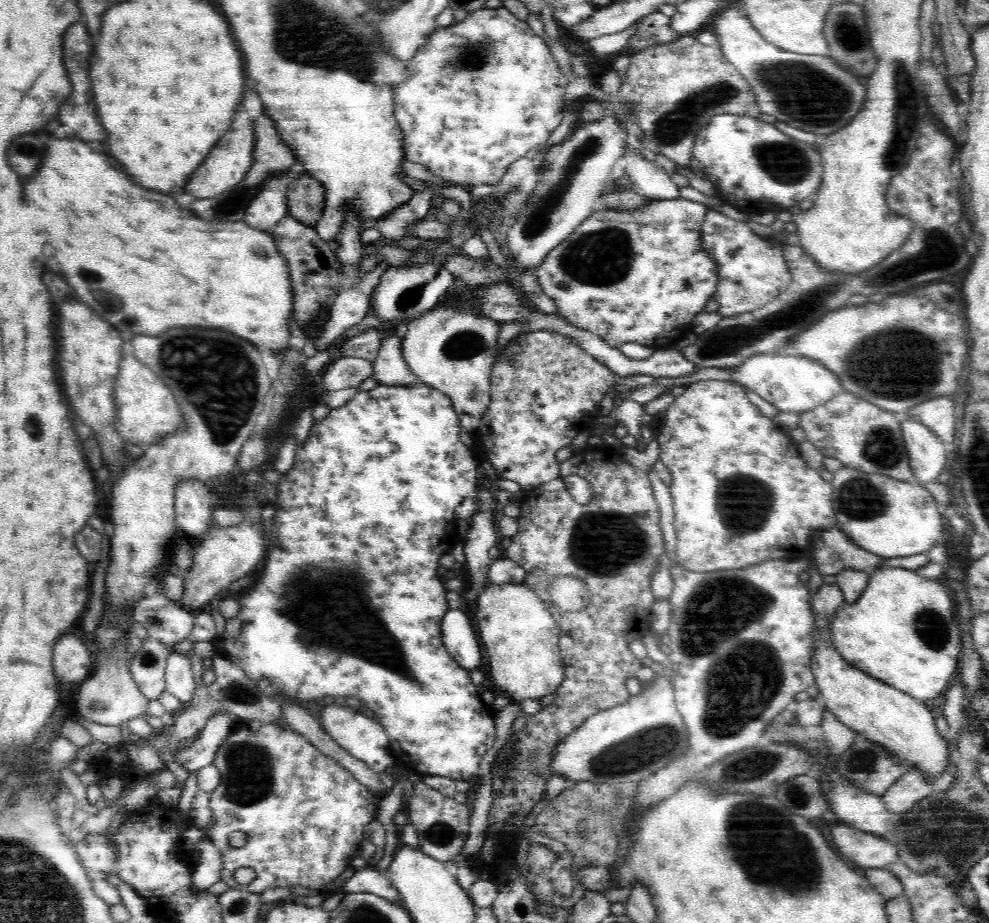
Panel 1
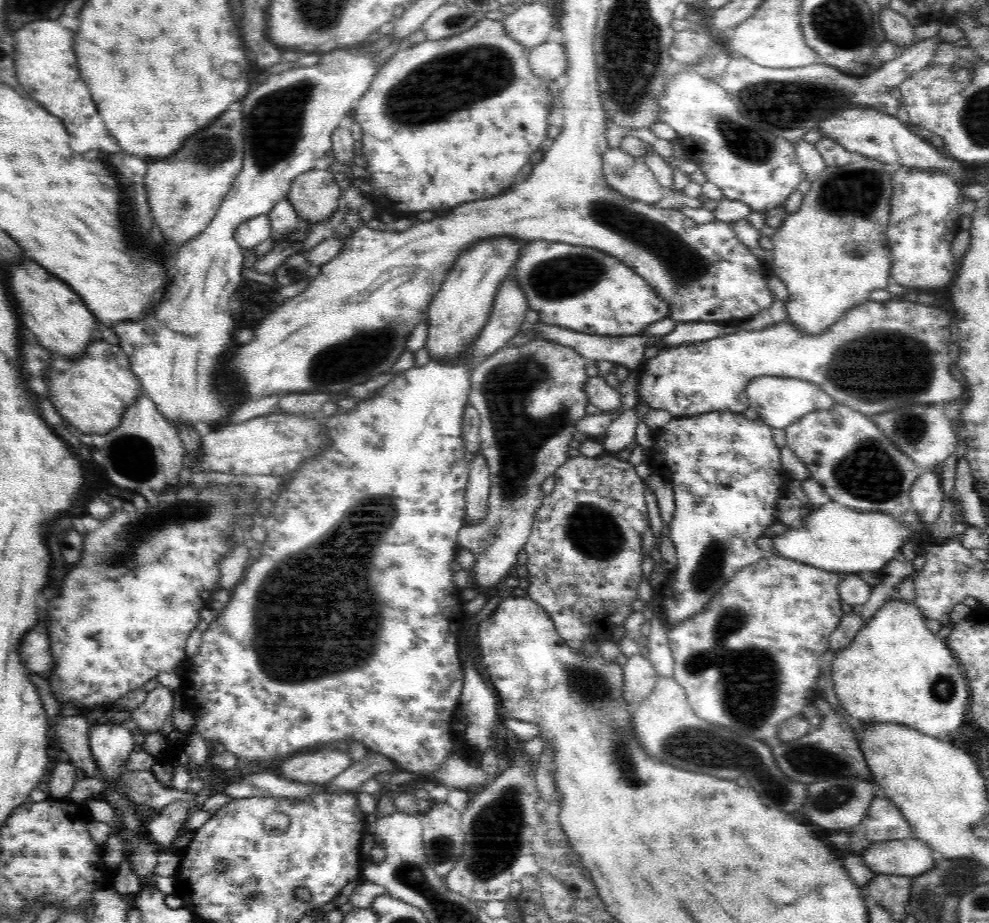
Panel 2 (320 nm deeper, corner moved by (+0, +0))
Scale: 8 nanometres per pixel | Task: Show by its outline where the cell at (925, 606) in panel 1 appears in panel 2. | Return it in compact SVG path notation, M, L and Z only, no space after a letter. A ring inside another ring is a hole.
M892 600L888 602L863 628L848 648L838 650L832 665L832 680L839 704L852 720L860 724L872 722L891 722L903 724L924 735L936 739L952 739L966 714L969 703L969 684L963 675L958 660L953 656L946 640L930 632L926 625L926 616L914 605L914 602Z

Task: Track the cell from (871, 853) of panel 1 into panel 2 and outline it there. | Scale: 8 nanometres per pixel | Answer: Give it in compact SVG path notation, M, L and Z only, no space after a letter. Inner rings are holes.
M915 837L872 844L862 852L862 860L876 874L905 878L930 872L934 862L940 862L925 841Z

